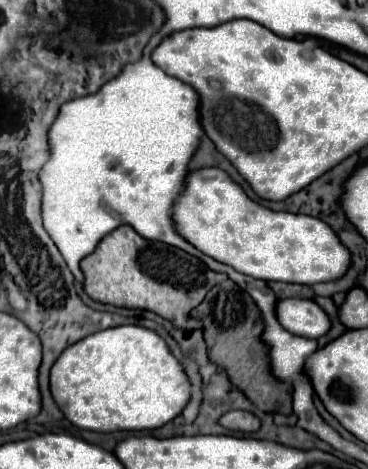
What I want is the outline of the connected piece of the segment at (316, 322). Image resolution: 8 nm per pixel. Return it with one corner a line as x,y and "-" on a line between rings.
282,298
276,302
276,318
280,324
304,338
320,338
330,330
330,320
314,300

